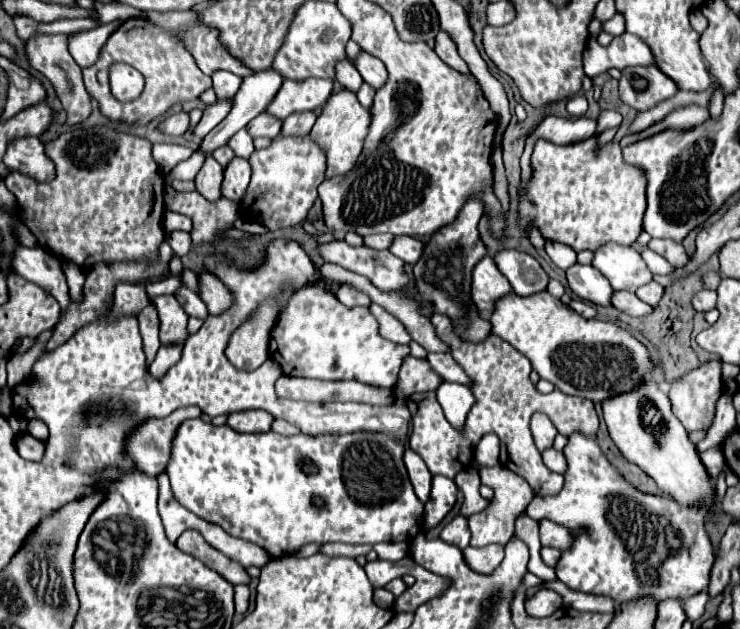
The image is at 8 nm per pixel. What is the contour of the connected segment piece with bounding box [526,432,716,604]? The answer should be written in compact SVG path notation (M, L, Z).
M572 432L564 448L568 470L564 474L564 486L556 496L536 496L530 502L526 514L538 520L552 520L554 524L566 526L568 530L584 530L574 534L572 548L564 550L556 564L556 578L562 580L570 590L584 594L610 596L616 604L654 598L656 602L676 598L688 600L690 596L704 592L710 582L710 570L716 560L710 536L704 526L708 504L704 506L682 506L662 494L648 494L634 488L602 454L598 440L582 432Z

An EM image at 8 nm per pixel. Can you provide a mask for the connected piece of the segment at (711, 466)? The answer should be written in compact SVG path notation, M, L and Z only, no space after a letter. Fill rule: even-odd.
M718 446L718 448L710 448L710 450L702 452L702 454L700 454L700 462L708 468L708 474L710 474L712 484L716 484L718 474L724 470L724 456L722 456L720 446Z

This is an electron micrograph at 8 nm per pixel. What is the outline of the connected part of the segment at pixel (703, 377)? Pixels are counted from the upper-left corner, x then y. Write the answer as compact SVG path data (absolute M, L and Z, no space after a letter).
M716 360L702 364L700 368L688 372L684 378L672 382L668 396L672 402L672 410L684 424L684 428L700 430L710 426L716 400L722 392L722 372L720 362Z

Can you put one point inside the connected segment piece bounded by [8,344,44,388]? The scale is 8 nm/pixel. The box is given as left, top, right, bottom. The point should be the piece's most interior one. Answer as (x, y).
(19, 365)

